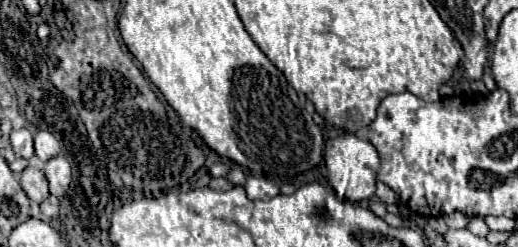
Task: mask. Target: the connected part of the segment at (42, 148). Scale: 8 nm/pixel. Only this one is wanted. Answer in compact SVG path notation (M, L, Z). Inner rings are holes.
M35 128L35 156L39 160L49 160L53 156L57 156L61 152L61 146L57 142L57 138L41 128Z

